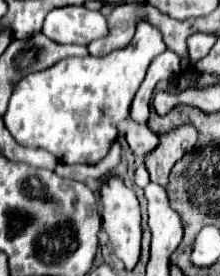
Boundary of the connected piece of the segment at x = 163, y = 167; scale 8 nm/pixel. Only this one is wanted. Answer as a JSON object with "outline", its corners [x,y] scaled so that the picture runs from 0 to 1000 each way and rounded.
{"outline":[[[823,457],[777,471],[768,486],[723,493],[732,514],[714,543],[668,565],[668,616],[686,630],[686,659],[723,674],[759,674],[768,623],[895,514],[895,471],[877,457]]]}

